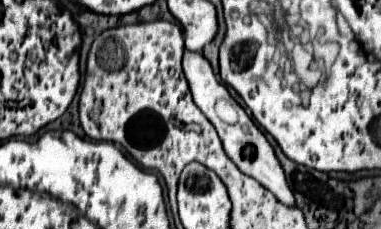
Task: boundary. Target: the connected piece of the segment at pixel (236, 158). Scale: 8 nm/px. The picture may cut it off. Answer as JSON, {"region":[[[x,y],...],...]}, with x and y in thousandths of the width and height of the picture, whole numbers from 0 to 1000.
{"region":[[[486,218],[480,245],[480,306],[486,306],[486,341],[496,358],[501,410],[507,410],[507,445],[517,454],[517,472],[543,507],[543,524],[564,550],[585,646],[596,664],[596,681],[622,716],[622,734],[633,734],[648,769],[669,777],[680,803],[690,803],[701,830],[711,830],[722,847],[722,865],[753,900],[774,900],[774,865],[753,812],[743,734],[711,646],[711,629],[701,620],[701,603],[690,594],[690,576],[664,541],[664,524],[643,498],[643,480],[606,428],[601,393],[564,341],[554,279],[543,271],[543,253],[533,236],[517,227],[496,227]]]}

